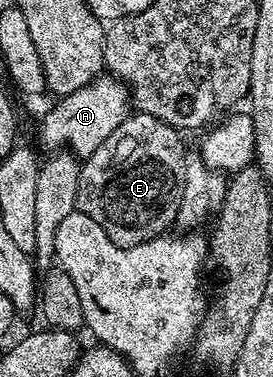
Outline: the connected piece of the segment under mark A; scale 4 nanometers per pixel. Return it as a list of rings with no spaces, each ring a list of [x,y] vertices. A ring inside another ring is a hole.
[[[112,74],[98,76],[96,80],[83,86],[83,90],[75,90],[75,94],[62,96],[56,103],[57,105],[41,120],[41,140],[49,150],[68,150],[82,162],[91,154],[95,154],[95,150],[99,150],[99,146],[107,142],[107,138],[111,138],[111,134],[119,130],[121,123],[131,114],[129,90]]]

